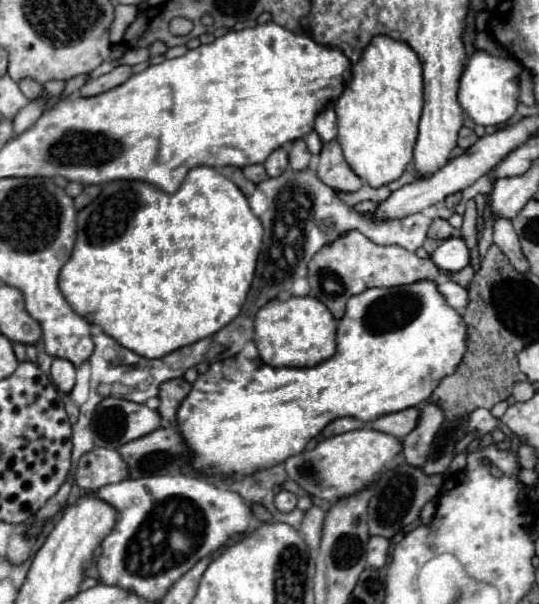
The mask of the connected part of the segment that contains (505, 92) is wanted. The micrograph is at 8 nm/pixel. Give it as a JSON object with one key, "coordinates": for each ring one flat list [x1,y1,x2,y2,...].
{"coordinates":[[476,50,466,68,464,74,460,78,460,92,458,92,458,102,464,108,464,112,482,126,490,126,490,124,506,124,518,106,518,76,522,72,522,66,516,58,506,56,506,58,498,58,492,56,484,50]]}

